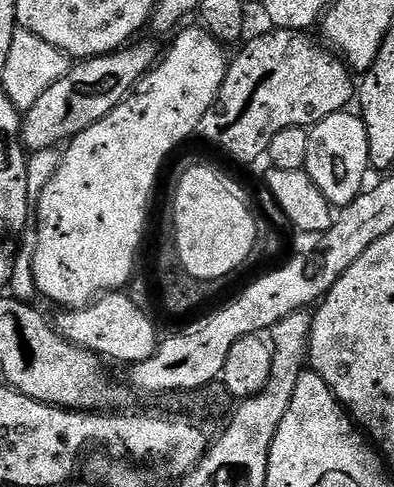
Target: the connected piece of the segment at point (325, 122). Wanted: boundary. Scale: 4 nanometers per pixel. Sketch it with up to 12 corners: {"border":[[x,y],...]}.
{"border":[[344,109],[307,132],[307,176],[332,208],[365,189],[369,133]]}

